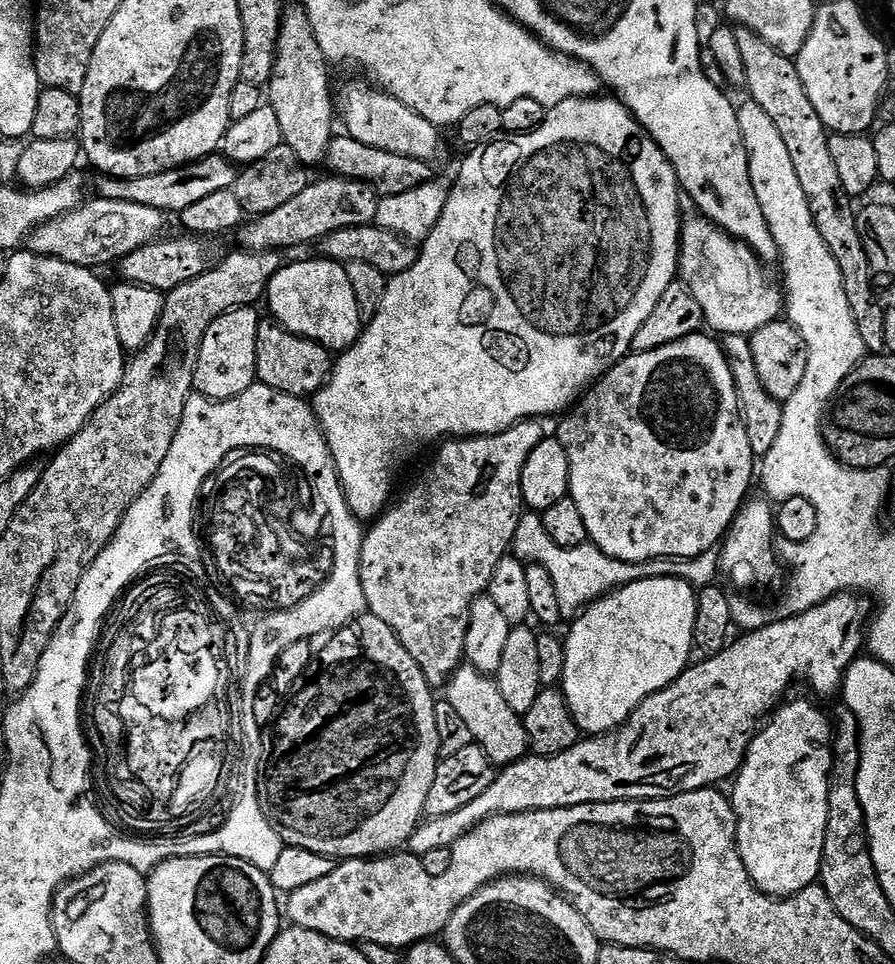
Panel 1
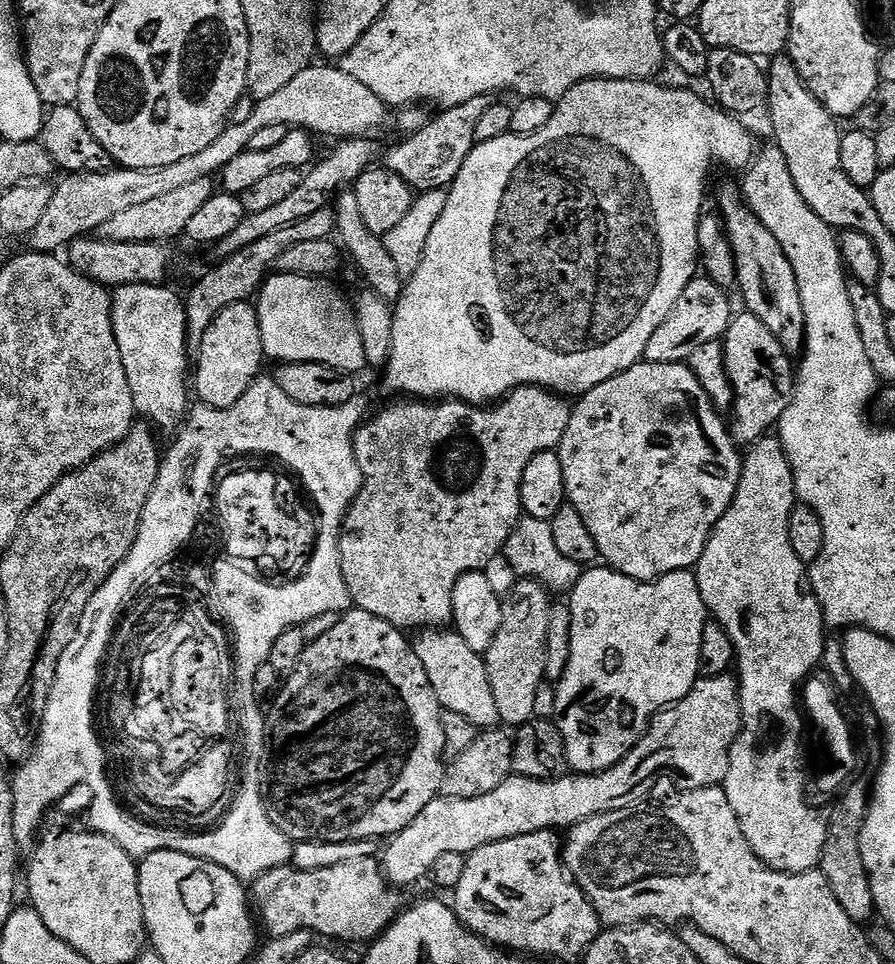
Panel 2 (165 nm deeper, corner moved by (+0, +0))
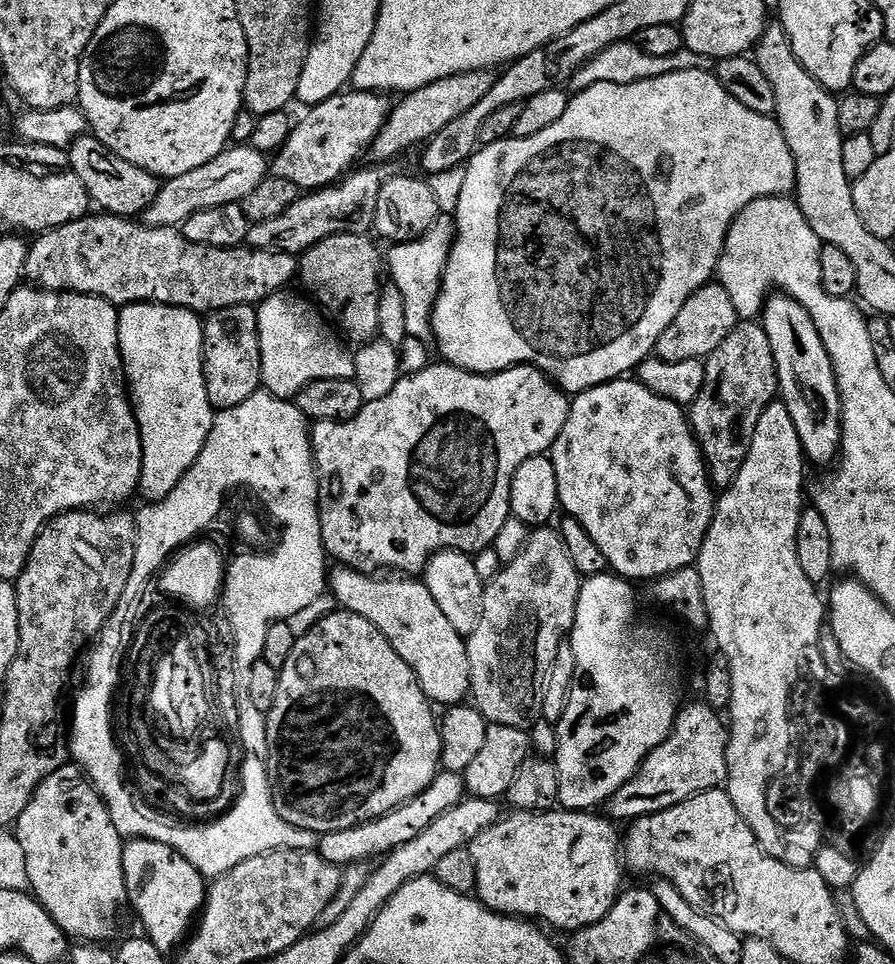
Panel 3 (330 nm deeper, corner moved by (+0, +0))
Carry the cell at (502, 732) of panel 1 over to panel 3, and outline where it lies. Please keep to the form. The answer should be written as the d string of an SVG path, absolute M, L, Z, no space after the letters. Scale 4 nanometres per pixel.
M336 566L330 572L330 592L343 611L374 622L374 626L386 634L386 642L390 642L390 646L402 654L406 666L414 670L433 705L451 706L469 699L472 679L467 639L450 626L423 579L409 578L404 574L369 574Z

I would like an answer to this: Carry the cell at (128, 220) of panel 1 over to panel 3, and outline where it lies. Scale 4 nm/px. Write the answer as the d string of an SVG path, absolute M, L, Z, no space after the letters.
M229 146L222 154L218 154L218 158L214 158L214 162L198 166L198 170L190 170L190 174L164 180L158 198L154 198L154 202L144 211L143 223L152 228L183 226L191 216L198 214L198 210L241 203L269 175L270 160L265 153L251 146Z

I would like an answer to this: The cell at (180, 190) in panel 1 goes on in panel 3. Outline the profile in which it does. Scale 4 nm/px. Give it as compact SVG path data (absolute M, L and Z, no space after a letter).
M345 90L334 98L326 98L326 102L313 104L307 109L308 117L293 127L290 138L271 157L271 175L294 182L302 190L326 188L349 175L361 163L363 156L371 149L372 143L378 138L386 118L392 113L393 101L387 95L379 92L361 92L359 90Z

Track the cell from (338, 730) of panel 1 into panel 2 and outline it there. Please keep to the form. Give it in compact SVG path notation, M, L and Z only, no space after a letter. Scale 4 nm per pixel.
M353 607L345 611L340 621L330 630L326 630L322 638L313 640L305 646L302 658L298 658L298 666L294 666L294 670L275 693L271 701L272 709L267 709L266 712L266 771L262 776L262 795L264 809L268 812L270 822L274 822L274 826L278 826L278 830L282 830L282 834L286 834L293 842L379 841L380 836L391 838L406 830L406 826L410 826L410 822L414 822L414 818L418 818L418 814L422 814L422 810L426 810L426 806L430 806L430 802L441 795L446 767L446 734L442 734L440 717L442 709L430 686L430 678L426 678L426 670L418 658L415 647L404 636L407 635L390 622Z

